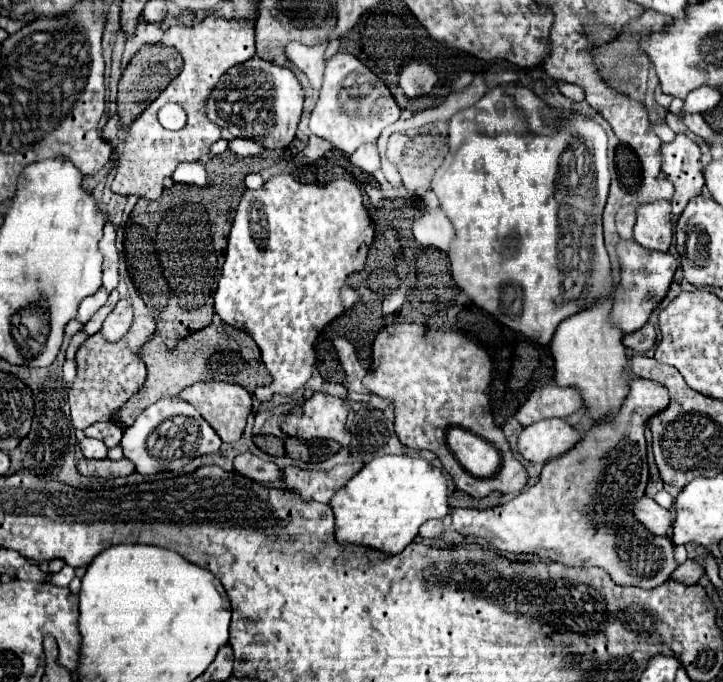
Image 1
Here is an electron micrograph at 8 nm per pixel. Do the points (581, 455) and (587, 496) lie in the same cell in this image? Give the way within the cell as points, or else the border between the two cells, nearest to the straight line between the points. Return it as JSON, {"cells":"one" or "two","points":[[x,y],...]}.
{"cells":"one","points":[[574,465]]}

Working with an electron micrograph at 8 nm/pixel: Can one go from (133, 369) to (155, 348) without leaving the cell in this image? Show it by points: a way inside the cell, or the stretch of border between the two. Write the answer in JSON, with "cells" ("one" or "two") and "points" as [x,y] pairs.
{"cells":"two","points":[[115,420],[118,410],[144,386],[144,382],[148,378],[148,368],[137,357],[137,351],[156,331]]}

